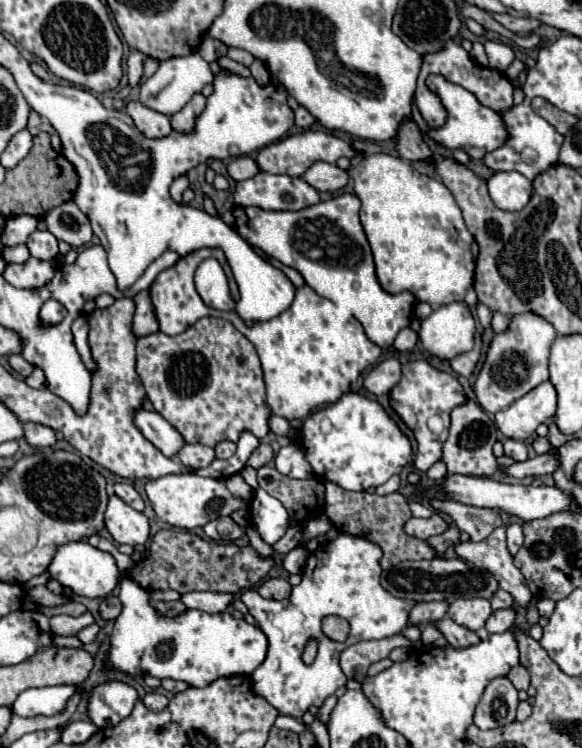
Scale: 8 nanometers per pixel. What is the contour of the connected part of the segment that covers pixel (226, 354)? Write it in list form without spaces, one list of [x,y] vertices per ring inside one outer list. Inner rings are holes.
[[[205,316],[177,336],[155,332],[139,338],[137,374],[155,412],[159,412],[173,428],[177,428],[177,432],[189,444],[201,442],[213,448],[221,440],[237,442],[243,430],[249,430],[257,438],[263,438],[269,432],[267,418],[271,416],[271,412],[265,402],[265,384],[255,346],[241,332],[237,332],[231,322],[223,318]]]

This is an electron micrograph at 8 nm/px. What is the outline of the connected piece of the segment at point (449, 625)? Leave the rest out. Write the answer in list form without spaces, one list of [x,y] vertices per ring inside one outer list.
[[[447,616],[439,622],[435,622],[435,628],[439,628],[439,632],[447,638],[447,642],[451,646],[457,646],[457,648],[465,648],[465,646],[471,646],[471,644],[479,642],[479,636],[475,632],[467,630],[465,626],[459,626],[457,622],[453,622]]]

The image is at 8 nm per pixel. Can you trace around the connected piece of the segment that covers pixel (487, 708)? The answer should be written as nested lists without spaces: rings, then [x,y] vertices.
[[[495,678],[485,688],[483,698],[477,704],[473,722],[481,730],[511,724],[515,720],[517,704],[519,704],[517,690],[509,682],[509,678]]]

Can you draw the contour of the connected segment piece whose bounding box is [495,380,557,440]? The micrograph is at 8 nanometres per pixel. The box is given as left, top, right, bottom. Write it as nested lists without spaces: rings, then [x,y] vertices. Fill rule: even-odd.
[[[547,380],[535,386],[535,390],[517,398],[507,410],[497,412],[495,422],[505,438],[525,440],[535,432],[539,424],[553,418],[555,406],[557,394],[551,382]]]

